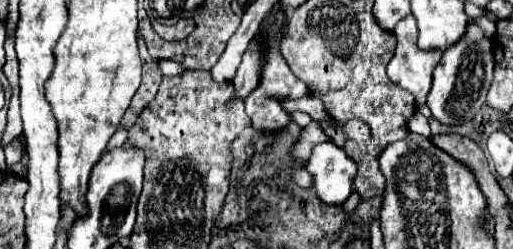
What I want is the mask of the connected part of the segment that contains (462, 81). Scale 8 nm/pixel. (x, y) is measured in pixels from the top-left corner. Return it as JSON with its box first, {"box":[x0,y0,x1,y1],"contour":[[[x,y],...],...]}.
{"box":[428,19,494,125],"contour":[[[468,19],[468,29],[446,53],[434,69],[434,83],[428,93],[428,107],[432,115],[444,125],[462,125],[472,121],[486,101],[488,87],[494,77],[494,51],[492,39],[478,27],[476,19]]]}

